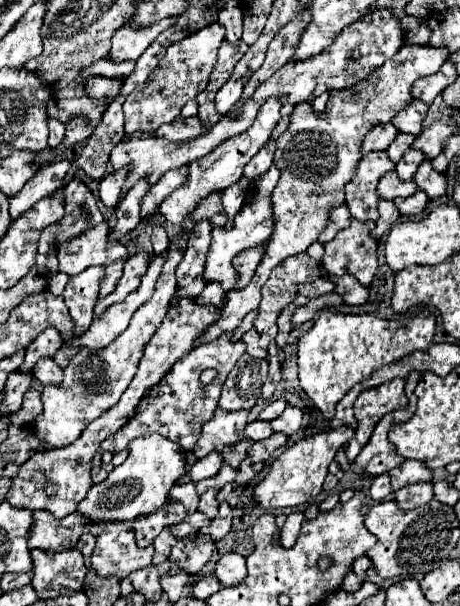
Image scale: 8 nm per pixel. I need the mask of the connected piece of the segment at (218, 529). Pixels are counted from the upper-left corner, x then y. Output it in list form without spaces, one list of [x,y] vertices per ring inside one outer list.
[[[223,502],[219,505],[219,513],[217,519],[212,519],[210,521],[210,525],[206,525],[206,527],[202,527],[200,531],[202,533],[208,533],[214,541],[220,541],[226,536],[226,533],[231,530],[231,519],[226,516],[222,516],[221,509],[231,509],[228,503]]]

